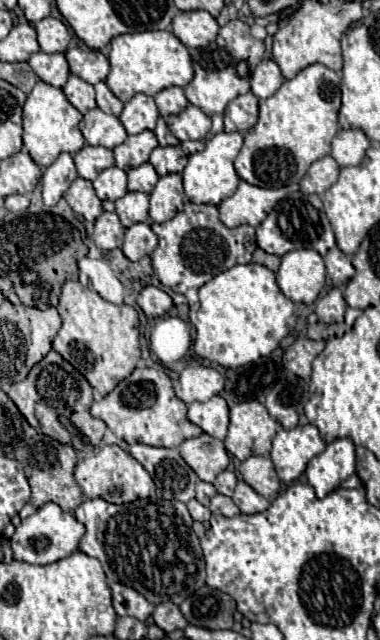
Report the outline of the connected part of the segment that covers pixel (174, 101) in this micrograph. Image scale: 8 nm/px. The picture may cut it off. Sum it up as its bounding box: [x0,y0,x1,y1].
[154,87,188,117]

